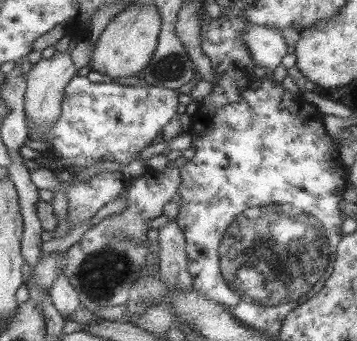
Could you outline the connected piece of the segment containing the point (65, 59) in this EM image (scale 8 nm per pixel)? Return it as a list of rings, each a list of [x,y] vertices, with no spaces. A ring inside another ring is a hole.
[[[59,52],[51,58],[42,58],[34,64],[26,74],[27,90],[25,93],[25,112],[29,122],[29,137],[31,140],[41,140],[47,129],[59,118],[62,113],[62,98],[65,97],[64,88],[69,84],[75,73],[75,65],[69,52]]]

